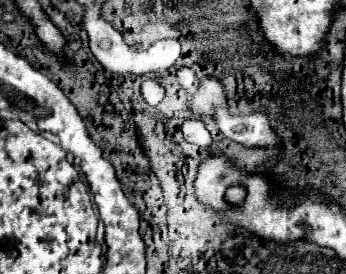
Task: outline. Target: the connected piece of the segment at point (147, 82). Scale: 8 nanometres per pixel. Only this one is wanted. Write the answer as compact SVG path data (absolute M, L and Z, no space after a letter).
M144 79L140 85L140 95L142 95L142 101L146 105L156 107L164 99L164 89L156 79Z

